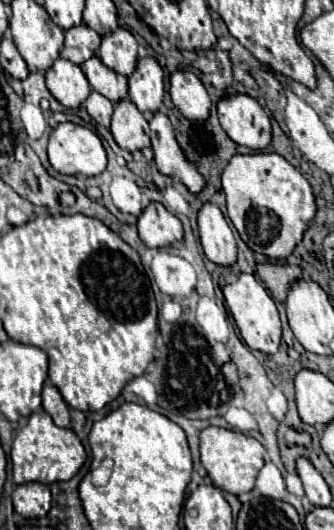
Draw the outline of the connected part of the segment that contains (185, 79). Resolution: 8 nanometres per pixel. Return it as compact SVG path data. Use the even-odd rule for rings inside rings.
M192 71L170 75L170 97L176 109L190 121L206 121L210 115L210 97L206 87Z

